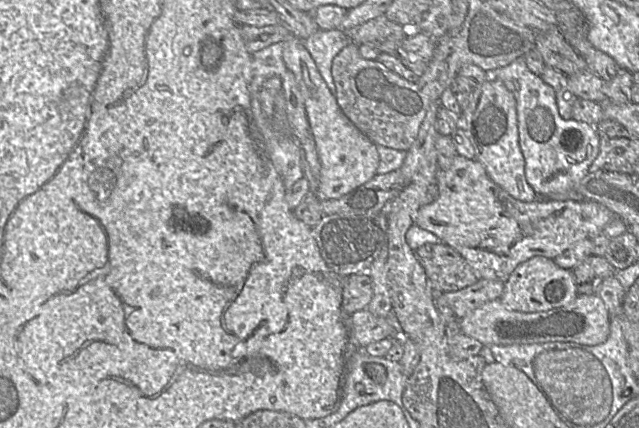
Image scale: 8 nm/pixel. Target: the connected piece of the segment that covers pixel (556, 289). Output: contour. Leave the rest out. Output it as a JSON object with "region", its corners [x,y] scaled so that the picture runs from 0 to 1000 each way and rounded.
{"region":[[[836,598],[806,624],[789,659],[782,703],[800,724],[833,731],[887,713],[903,689],[898,645],[892,629],[875,624],[865,605]]]}

